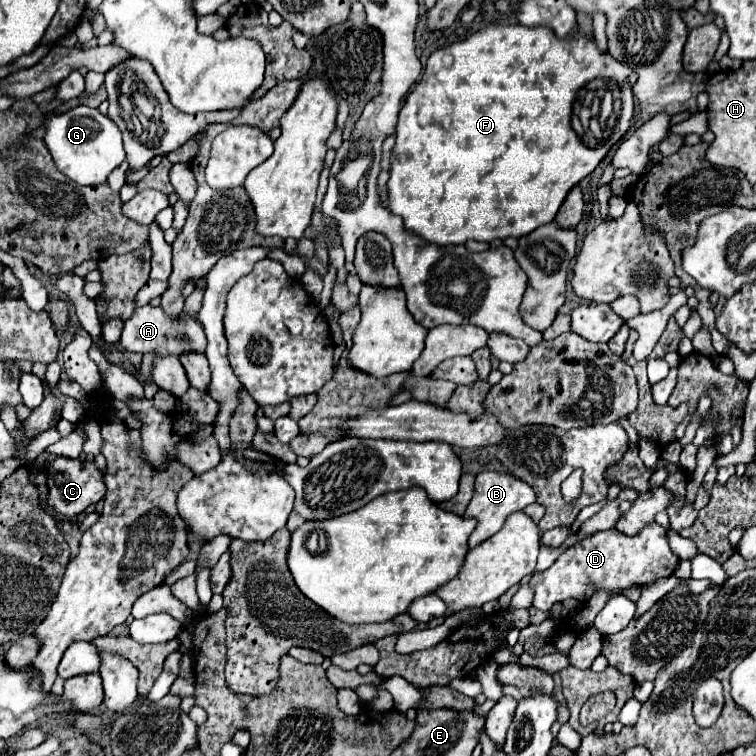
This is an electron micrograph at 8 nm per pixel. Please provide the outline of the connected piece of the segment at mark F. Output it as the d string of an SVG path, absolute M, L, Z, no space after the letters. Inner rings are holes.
M489 24L485 28L481 28L479 32L471 34L465 40L459 40L455 44L449 44L445 48L435 50L425 66L425 72L421 74L419 84L415 84L415 88L409 92L403 110L399 112L399 122L397 122L397 144L391 156L391 170L389 170L389 210L397 216L403 218L403 224L407 230L423 236L429 242L435 242L439 246L449 246L449 244L465 244L467 240L479 240L479 242L491 242L495 238L503 240L503 238L521 238L527 236L529 232L533 232L535 228L553 222L559 206L563 204L567 192L577 186L585 176L589 176L597 164L605 158L605 154L609 152L609 148L613 144L617 144L627 130L631 128L631 120L633 120L633 106L635 106L635 98L633 98L633 88L635 84L635 74L621 64L619 60L615 60L609 52L601 52L595 44L595 40L591 36L587 36L581 28L575 28L575 38L567 36L567 38L557 38L549 28L539 28L539 26L501 26L501 24ZM591 80L609 80L615 82L619 86L619 94L621 94L621 110L619 114L611 114L607 120L603 120L601 116L591 118L591 140L581 138L573 126L571 126L571 114L573 114L573 104L577 100L579 90L591 82Z

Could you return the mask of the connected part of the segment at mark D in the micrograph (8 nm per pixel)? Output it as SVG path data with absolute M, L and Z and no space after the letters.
M653 522L637 536L625 536L613 528L573 544L553 562L551 568L531 576L531 586L535 590L533 606L537 610L549 610L555 602L563 602L563 598L589 602L597 590L607 590L615 596L631 586L643 586L671 576L679 564L679 556L669 548L667 532L669 528Z

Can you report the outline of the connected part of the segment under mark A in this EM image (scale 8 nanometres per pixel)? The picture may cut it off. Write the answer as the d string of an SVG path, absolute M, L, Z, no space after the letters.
M143 306L137 308L133 312L133 316L129 320L123 322L123 332L121 332L121 346L129 352L153 352L153 354L183 354L187 350L205 350L207 348L207 340L205 340L205 332L203 326L199 324L197 318L187 318L181 320L175 318L167 318L165 312L161 308L153 308L153 306Z

